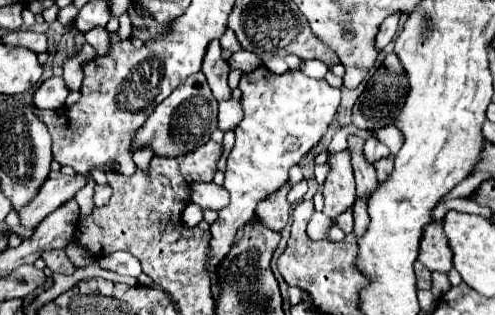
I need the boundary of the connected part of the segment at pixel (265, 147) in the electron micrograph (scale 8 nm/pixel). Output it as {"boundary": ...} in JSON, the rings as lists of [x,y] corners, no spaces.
{"boundary":[[[257,68],[241,76],[239,88],[243,92],[241,104],[245,116],[235,128],[237,140],[227,160],[223,184],[231,196],[231,204],[219,212],[219,220],[209,228],[211,240],[207,248],[207,274],[211,278],[213,298],[217,298],[219,292],[217,268],[235,244],[239,230],[251,220],[259,200],[281,188],[289,178],[291,166],[297,164],[325,136],[341,100],[339,88],[329,86],[325,80],[309,78],[301,70],[277,76],[267,68]]]}

